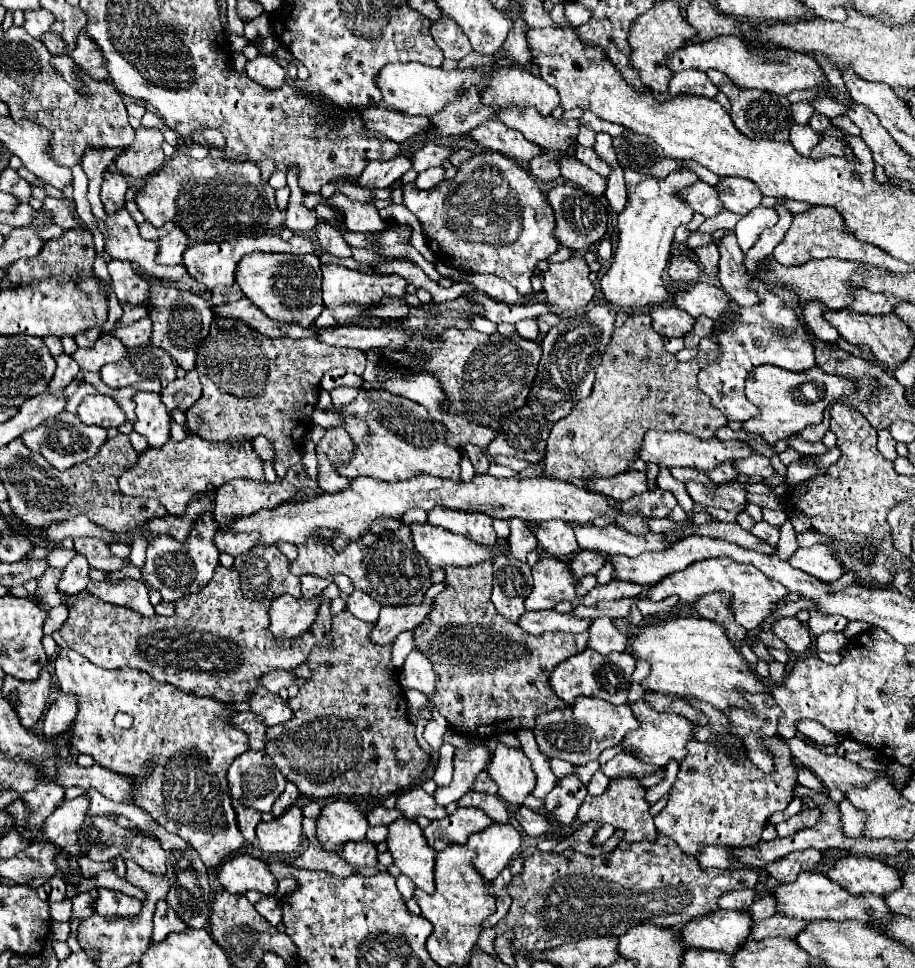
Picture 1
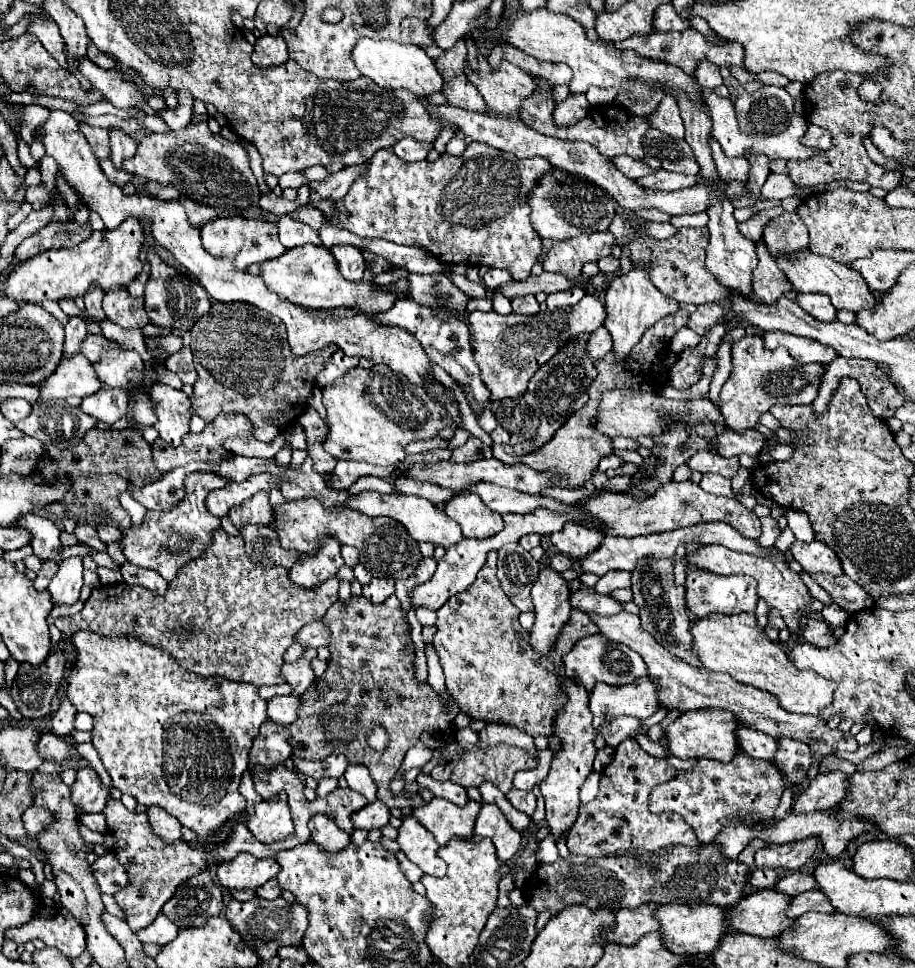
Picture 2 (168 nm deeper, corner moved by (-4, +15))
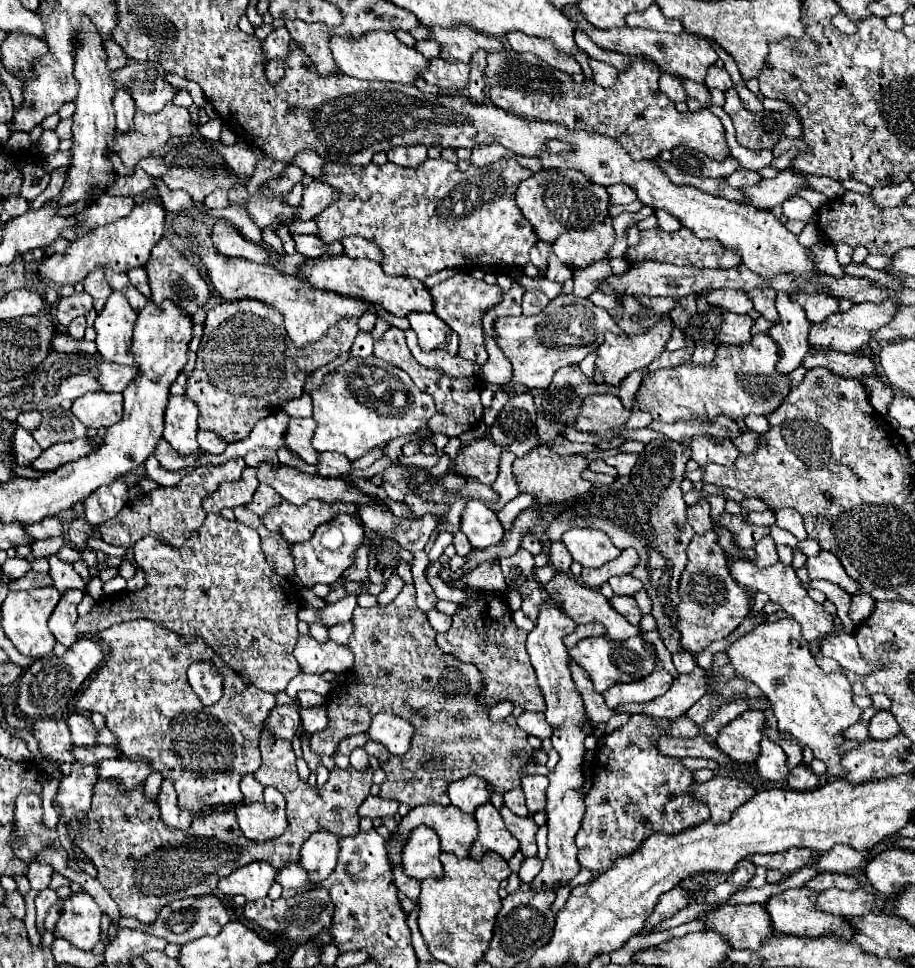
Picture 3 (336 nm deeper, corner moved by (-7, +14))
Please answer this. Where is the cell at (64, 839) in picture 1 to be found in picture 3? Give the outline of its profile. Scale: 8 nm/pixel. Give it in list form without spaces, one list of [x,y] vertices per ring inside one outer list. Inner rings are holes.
[[[116,758],[116,760],[102,760],[98,764],[100,778],[120,778],[124,786],[136,786],[136,782],[144,782],[152,774],[152,766],[144,760],[130,760],[130,758]]]

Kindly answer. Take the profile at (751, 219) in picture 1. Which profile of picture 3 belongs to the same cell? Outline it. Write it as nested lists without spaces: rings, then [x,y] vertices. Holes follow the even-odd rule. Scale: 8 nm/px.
[[[790,198],[788,202],[784,202],[782,210],[784,210],[786,218],[804,220],[804,222],[808,222],[810,216],[812,216],[812,212],[814,212],[814,208],[804,198]]]

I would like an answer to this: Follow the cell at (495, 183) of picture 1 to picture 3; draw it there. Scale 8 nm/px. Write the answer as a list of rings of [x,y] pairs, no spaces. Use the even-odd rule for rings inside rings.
[[[324,156],[323,174],[320,176],[322,182],[330,184],[332,188],[338,190],[338,198],[328,206],[324,208],[320,214],[314,216],[314,222],[318,226],[318,238],[322,238],[324,242],[336,242],[344,236],[350,236],[350,234],[356,234],[356,236],[364,236],[372,242],[376,242],[376,246],[380,246],[380,250],[384,252],[384,258],[382,258],[382,270],[388,272],[388,274],[404,274],[404,276],[410,276],[410,278],[418,278],[418,280],[424,280],[426,276],[434,274],[434,272],[440,272],[444,268],[484,268],[484,266],[500,266],[500,264],[506,264],[506,266],[524,266],[530,256],[530,248],[532,244],[536,242],[536,234],[534,234],[534,228],[532,224],[524,218],[522,210],[516,206],[516,186],[524,180],[524,178],[530,178],[532,172],[522,168],[516,160],[498,160],[498,162],[492,162],[488,166],[482,166],[482,168],[476,168],[476,166],[470,166],[466,172],[462,172],[456,164],[444,160],[444,158],[438,158],[438,160],[432,160],[432,158],[426,158],[420,166],[416,168],[400,168],[396,164],[390,164],[386,162],[384,166],[378,166],[374,162],[370,162],[368,166],[351,166],[349,164],[342,164],[340,162],[334,162],[330,158]]]

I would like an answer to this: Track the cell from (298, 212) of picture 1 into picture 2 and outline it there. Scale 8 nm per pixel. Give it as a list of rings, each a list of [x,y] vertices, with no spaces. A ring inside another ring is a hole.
[[[283,215],[277,221],[277,227],[279,227],[279,239],[287,249],[301,245],[301,243],[315,243],[315,245],[321,243],[317,231],[309,229],[309,225],[305,225],[303,221],[297,221],[289,215]]]

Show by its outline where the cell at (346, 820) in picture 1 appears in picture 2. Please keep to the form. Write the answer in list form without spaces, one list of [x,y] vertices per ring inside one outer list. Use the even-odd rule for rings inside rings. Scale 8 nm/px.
[[[313,815],[309,819],[311,839],[319,843],[325,851],[341,851],[349,845],[349,833],[337,827],[337,823],[327,815]]]

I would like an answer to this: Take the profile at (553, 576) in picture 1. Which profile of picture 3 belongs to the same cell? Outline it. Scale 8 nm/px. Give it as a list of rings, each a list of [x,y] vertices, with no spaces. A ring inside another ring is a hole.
[[[550,600],[546,606],[542,606],[542,612],[538,616],[538,622],[534,626],[534,630],[528,634],[528,654],[532,658],[532,666],[536,670],[538,676],[538,684],[540,690],[544,694],[546,700],[546,720],[556,726],[554,728],[554,736],[552,736],[552,746],[554,750],[560,754],[560,762],[556,764],[556,768],[548,774],[548,806],[546,806],[546,816],[548,816],[548,856],[544,860],[542,870],[538,872],[538,876],[532,880],[530,888],[532,890],[556,890],[558,884],[566,884],[570,882],[578,872],[580,872],[580,864],[578,864],[578,848],[574,842],[574,836],[580,828],[582,816],[584,816],[584,794],[580,792],[580,786],[584,784],[584,776],[580,772],[582,760],[584,760],[584,738],[592,732],[588,722],[586,722],[586,708],[584,702],[572,682],[570,676],[570,666],[568,666],[568,650],[564,646],[564,636],[570,634],[570,630],[576,628],[576,624],[566,616],[560,614],[560,608],[554,606],[554,602]]]

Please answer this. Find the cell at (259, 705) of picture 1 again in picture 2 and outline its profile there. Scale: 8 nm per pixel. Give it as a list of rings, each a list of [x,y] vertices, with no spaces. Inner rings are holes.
[[[297,659],[295,663],[285,663],[281,669],[281,677],[291,685],[293,695],[301,697],[309,689],[309,685],[313,683],[311,663],[305,659]]]

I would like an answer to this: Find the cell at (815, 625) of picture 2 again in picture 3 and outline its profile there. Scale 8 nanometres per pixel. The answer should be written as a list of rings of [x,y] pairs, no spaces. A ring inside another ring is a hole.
[[[832,634],[824,640],[820,640],[820,652],[824,656],[836,660],[846,670],[850,670],[854,674],[860,674],[860,676],[868,676],[874,670],[882,668],[880,662],[868,662],[860,654],[856,638],[852,634]]]

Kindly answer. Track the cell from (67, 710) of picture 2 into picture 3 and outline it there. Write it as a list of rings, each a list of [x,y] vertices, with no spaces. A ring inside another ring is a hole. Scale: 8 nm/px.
[[[72,714],[68,718],[68,726],[72,732],[72,742],[76,746],[98,746],[98,742],[96,742],[98,728],[92,724],[90,718],[80,716],[80,714]]]

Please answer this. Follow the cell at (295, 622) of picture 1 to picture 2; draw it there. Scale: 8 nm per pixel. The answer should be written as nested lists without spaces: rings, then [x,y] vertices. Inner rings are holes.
[[[325,539],[325,547],[319,549],[313,557],[301,555],[299,565],[293,565],[289,579],[305,589],[317,589],[317,583],[323,583],[329,577],[335,577],[343,565],[339,545],[333,539]]]

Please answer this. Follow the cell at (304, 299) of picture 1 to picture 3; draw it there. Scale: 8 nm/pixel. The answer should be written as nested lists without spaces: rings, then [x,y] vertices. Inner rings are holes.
[[[348,256],[308,258],[300,266],[296,276],[304,278],[306,282],[312,282],[312,286],[318,286],[320,290],[332,290],[350,298],[368,298],[372,304],[382,304],[382,308],[386,308],[394,316],[408,316],[410,312],[434,312],[432,294],[420,280],[388,276],[384,274],[382,266],[372,260],[354,260]]]

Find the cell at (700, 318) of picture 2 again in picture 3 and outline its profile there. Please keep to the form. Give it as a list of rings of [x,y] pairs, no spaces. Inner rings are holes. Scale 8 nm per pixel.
[[[726,312],[724,314],[724,334],[720,334],[720,340],[724,344],[748,344],[752,340],[752,330],[754,320],[748,314],[734,314]]]

